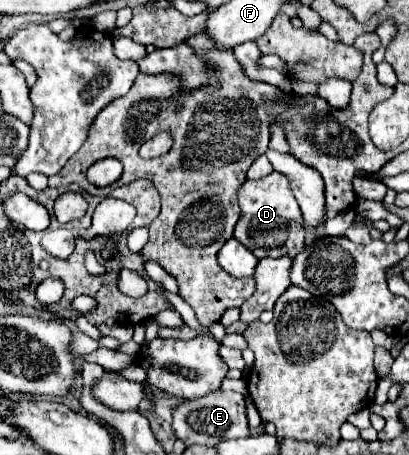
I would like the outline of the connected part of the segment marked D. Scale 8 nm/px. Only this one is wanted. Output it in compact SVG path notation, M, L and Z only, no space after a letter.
M271 172L259 180L245 180L237 190L237 200L241 208L241 218L235 226L235 238L249 248L257 258L279 258L279 256L295 256L305 246L305 226L303 216L297 206L295 196L291 194L289 182L285 176Z

